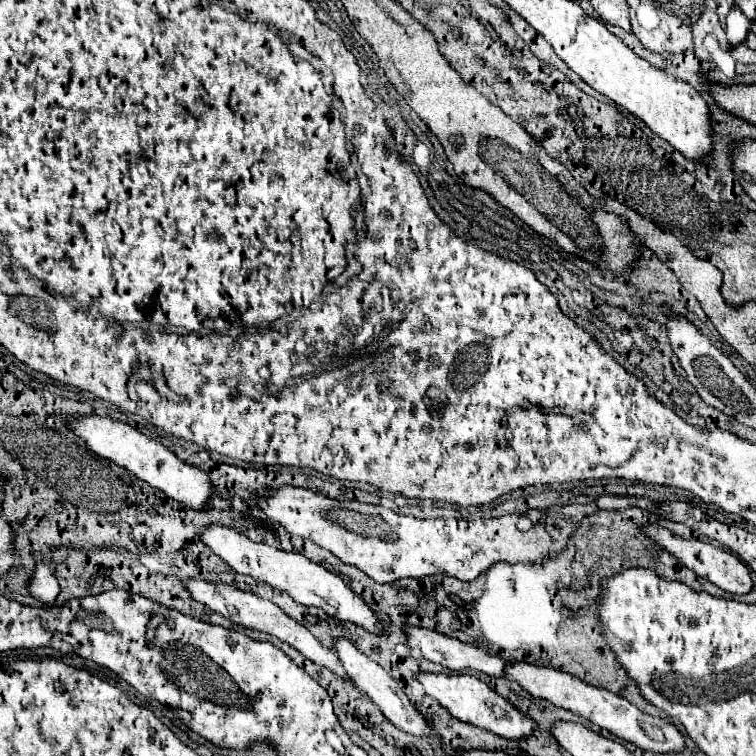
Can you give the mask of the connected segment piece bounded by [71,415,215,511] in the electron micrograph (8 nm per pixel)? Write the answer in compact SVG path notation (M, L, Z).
M89 415L89 417L75 417L71 419L71 429L87 441L87 447L97 453L99 457L105 457L109 461L115 461L117 465L129 469L137 479L149 483L151 487L163 491L167 497L183 503L185 507L193 511L203 511L209 509L211 505L211 495L215 493L215 487L205 471L201 471L195 465L185 463L179 459L169 447L163 443L139 433L135 427L115 421L111 417L101 417L101 415Z

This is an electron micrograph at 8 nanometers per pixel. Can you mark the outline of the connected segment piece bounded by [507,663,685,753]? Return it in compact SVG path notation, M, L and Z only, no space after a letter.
M513 663L511 667L507 667L507 677L517 681L521 687L525 687L533 697L547 699L557 707L569 709L569 711L577 713L579 717L589 719L591 723L599 725L601 729L607 729L615 737L637 745L643 751L679 753L685 749L683 735L679 733L677 725L673 725L669 719L651 717L651 715L639 711L635 705L631 705L625 697L615 695L605 689L599 689L599 687L593 687L571 673L557 671L553 667L535 667L531 663Z

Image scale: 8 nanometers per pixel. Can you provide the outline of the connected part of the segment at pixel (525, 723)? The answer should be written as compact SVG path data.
M419 673L419 683L425 687L427 695L437 699L447 711L465 723L471 723L475 727L487 729L499 737L507 739L523 739L535 733L537 723L527 717L521 709L517 709L513 703L503 699L495 689L491 689L485 681L473 677L473 675L435 675L435 673Z

